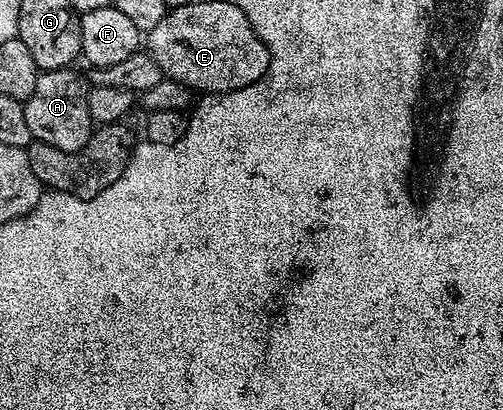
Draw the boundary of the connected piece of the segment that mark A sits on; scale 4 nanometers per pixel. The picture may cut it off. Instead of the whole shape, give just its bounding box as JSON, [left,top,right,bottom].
[23,68,95,152]

